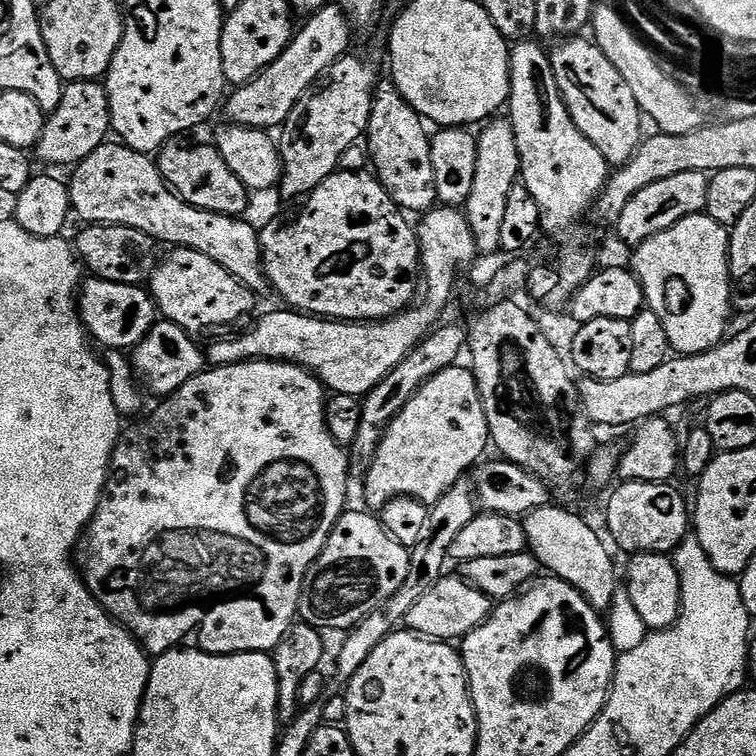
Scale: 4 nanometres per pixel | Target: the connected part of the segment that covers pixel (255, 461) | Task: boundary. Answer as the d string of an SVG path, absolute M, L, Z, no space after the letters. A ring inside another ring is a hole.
M282 360L224 362L219 366L205 367L203 372L200 372L194 378L190 378L190 382L178 386L178 390L174 390L174 394L163 397L157 404L160 405L158 405L145 420L137 419L135 422L132 422L137 422L137 424L132 424L129 428L127 425L127 427L121 431L120 441L116 444L116 449L112 451L110 475L104 487L104 492L100 496L100 505L94 514L94 518L89 520L88 527L78 545L78 560L82 565L82 579L84 583L87 584L88 589L92 591L93 598L97 600L115 620L120 621L120 623L131 632L132 637L140 643L140 647L148 653L149 657L158 657L162 655L163 652L170 652L172 649L184 645L198 648L202 652L209 652L215 656L233 656L236 652L271 653L278 646L278 642L282 642L282 634L286 634L286 630L290 630L290 626L297 619L300 611L302 582L306 578L310 566L318 558L322 546L326 546L326 542L334 530L338 518L346 511L347 504L344 503L348 500L348 460L350 464L350 456L340 443L332 437L332 431L328 428L328 423L324 417L324 410L326 407L325 385L321 384L319 376L315 376L311 370L302 368L295 362L285 362Z

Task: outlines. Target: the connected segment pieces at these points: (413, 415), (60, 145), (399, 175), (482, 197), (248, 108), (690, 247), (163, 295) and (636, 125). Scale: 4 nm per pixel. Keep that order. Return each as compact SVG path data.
M453 366L431 376L388 424L374 458L365 471L368 473L364 476L364 500L369 504L365 504L369 509L383 509L393 496L412 496L426 505L434 505L438 498L442 498L442 494L446 494L446 490L465 479L467 472L464 471L467 468L475 469L481 463L480 455L490 448L486 410L482 406L476 377L468 370L464 370L460 376L458 369Z
M76 78L65 87L58 106L44 121L38 153L52 164L75 166L85 160L93 150L109 139L112 115L108 105L108 89L103 83L95 84L92 78Z
M384 78L377 83L376 92L372 96L370 122L366 133L366 151L371 171L377 180L390 194L397 208L405 213L424 212L437 207L436 187L434 186L434 165L430 158L430 132L427 132L426 121L419 116L402 98L396 83Z
M508 118L500 119L489 119L479 129L481 132L476 136L478 170L474 170L474 186L470 189L470 198L462 205L462 211L467 216L472 231L472 239L476 242L476 251L481 257L492 256L501 251L506 201L510 198L510 190L514 190L520 180L520 155L512 121Z
M329 2L326 7L319 8L305 20L308 21L301 28L299 25L286 50L282 50L282 54L272 65L259 72L248 83L239 85L233 91L236 93L227 97L227 119L231 123L247 128L279 129L286 122L290 110L294 110L298 98L302 98L302 94L310 90L312 83L349 51L348 43L352 40L354 28L339 3Z
M706 214L682 218L670 230L635 245L630 270L644 291L647 307L666 326L666 338L677 353L693 356L725 339L728 315L734 312L730 275L730 232Z
M173 247L168 257L161 259L150 277L150 295L156 302L159 315L182 326L189 334L204 332L207 328L224 328L248 316L257 297L234 274L222 270L214 258L198 250Z
M576 34L561 39L555 45L557 48L551 49L556 85L581 134L600 151L608 165L622 166L636 152L642 139L642 113L638 98L634 98L626 78L618 74L614 62L610 62L610 58L606 58L606 54L602 54L602 50L591 39L583 40L582 37Z

